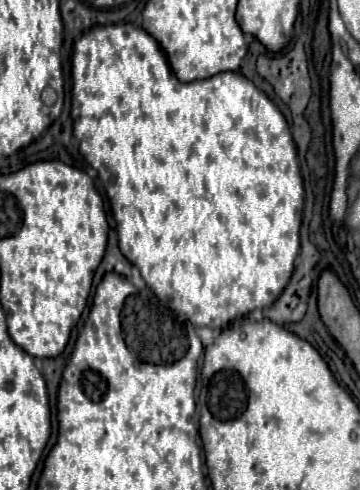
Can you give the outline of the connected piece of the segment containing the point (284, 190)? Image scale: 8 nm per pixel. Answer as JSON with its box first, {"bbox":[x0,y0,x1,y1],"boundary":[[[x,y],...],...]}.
{"bbox":[72,23,304,329],"boundary":[[[130,23],[122,25],[94,25],[74,43],[72,53],[72,119],[74,137],[78,139],[80,153],[98,171],[106,195],[112,205],[114,219],[118,223],[120,251],[130,263],[140,267],[146,285],[156,293],[156,297],[168,303],[176,313],[186,315],[194,325],[206,325],[220,329],[228,325],[234,317],[248,315],[254,309],[264,309],[274,303],[274,299],[288,285],[294,271],[294,259],[300,251],[300,221],[304,205],[302,177],[296,157],[296,147],[288,129],[286,119],[276,109],[276,105],[256,85],[236,71],[218,73],[210,79],[182,83],[172,73],[166,55],[162,53],[158,41],[146,33],[142,27]]]}

